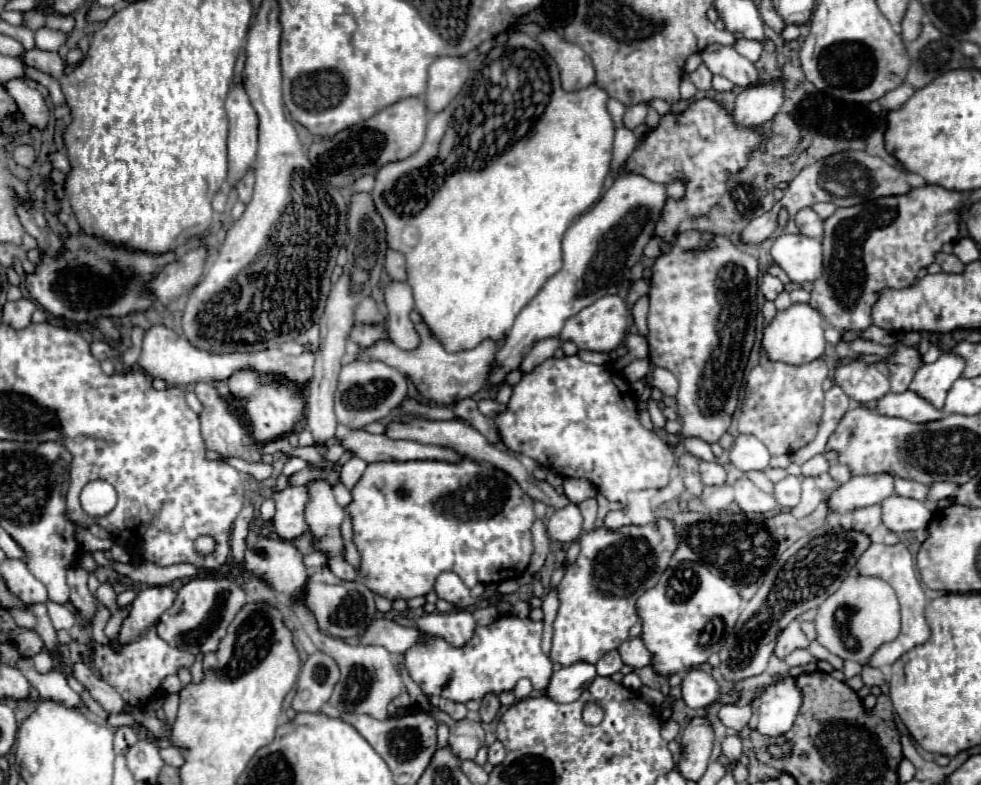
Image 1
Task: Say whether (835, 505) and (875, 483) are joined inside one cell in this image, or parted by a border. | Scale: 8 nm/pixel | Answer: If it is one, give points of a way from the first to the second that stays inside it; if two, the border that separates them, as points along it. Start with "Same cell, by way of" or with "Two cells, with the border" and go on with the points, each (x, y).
Same cell, by way of (855, 490)

